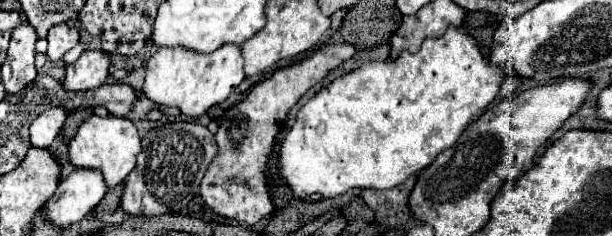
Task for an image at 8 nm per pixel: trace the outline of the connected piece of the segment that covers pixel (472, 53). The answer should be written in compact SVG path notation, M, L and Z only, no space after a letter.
M450 27L442 37L428 37L416 53L402 51L396 59L366 61L358 69L322 87L296 115L292 129L280 147L280 173L292 187L294 197L320 193L336 197L348 189L392 189L412 173L428 167L444 149L456 143L462 131L494 101L510 75L492 65L480 51L478 41Z

